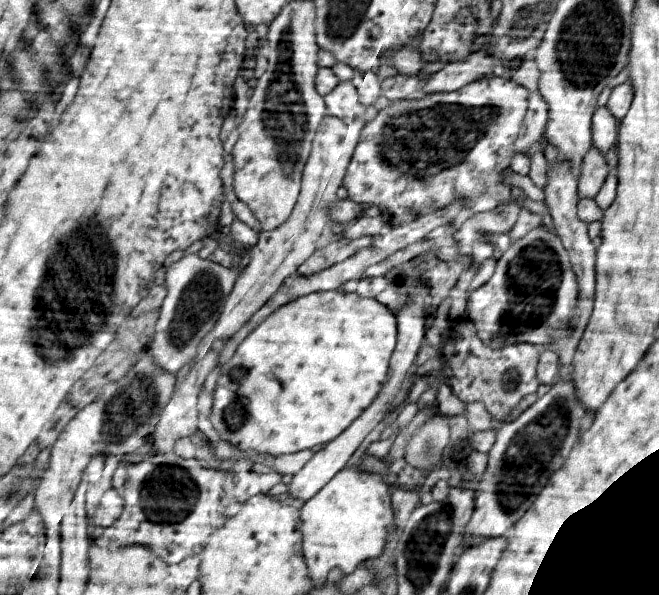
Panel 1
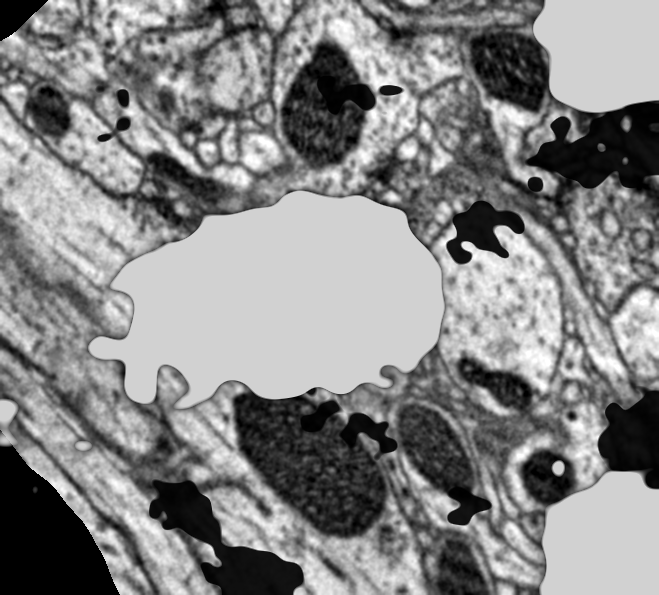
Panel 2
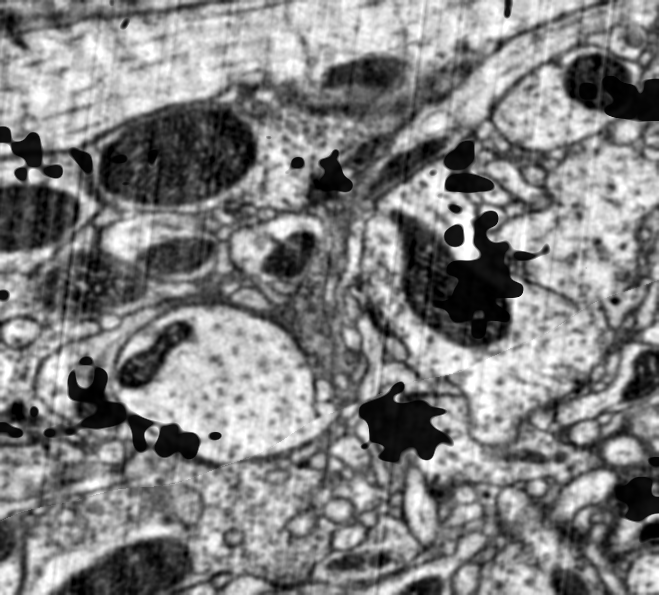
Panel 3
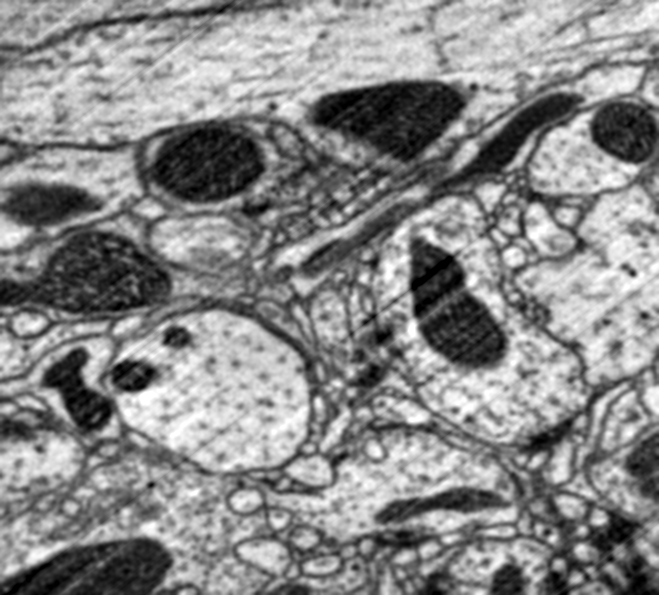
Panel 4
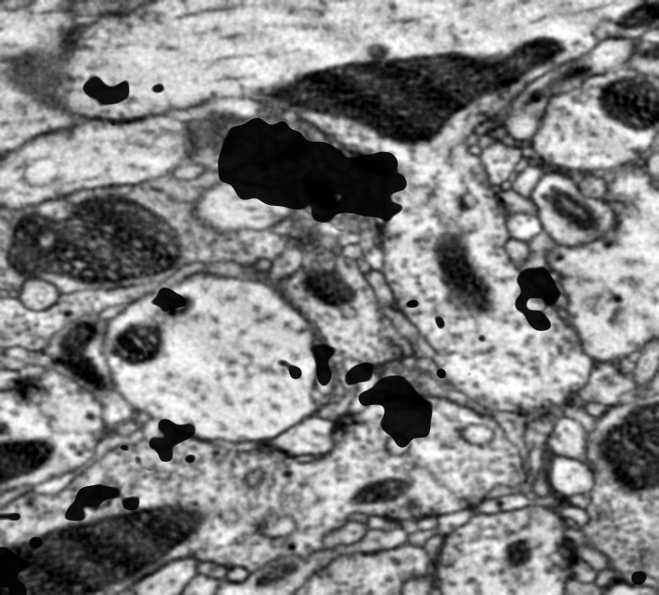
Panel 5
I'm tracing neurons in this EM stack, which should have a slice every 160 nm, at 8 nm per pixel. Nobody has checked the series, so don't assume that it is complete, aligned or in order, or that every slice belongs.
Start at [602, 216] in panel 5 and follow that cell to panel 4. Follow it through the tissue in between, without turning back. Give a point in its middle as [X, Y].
[549, 241]

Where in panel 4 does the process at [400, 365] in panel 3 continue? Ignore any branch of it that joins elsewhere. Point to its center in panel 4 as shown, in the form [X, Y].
[402, 411]

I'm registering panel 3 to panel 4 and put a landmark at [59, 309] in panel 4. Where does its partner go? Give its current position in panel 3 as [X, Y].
[51, 317]

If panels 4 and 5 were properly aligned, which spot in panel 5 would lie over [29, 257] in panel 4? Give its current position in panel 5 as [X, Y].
[39, 228]

